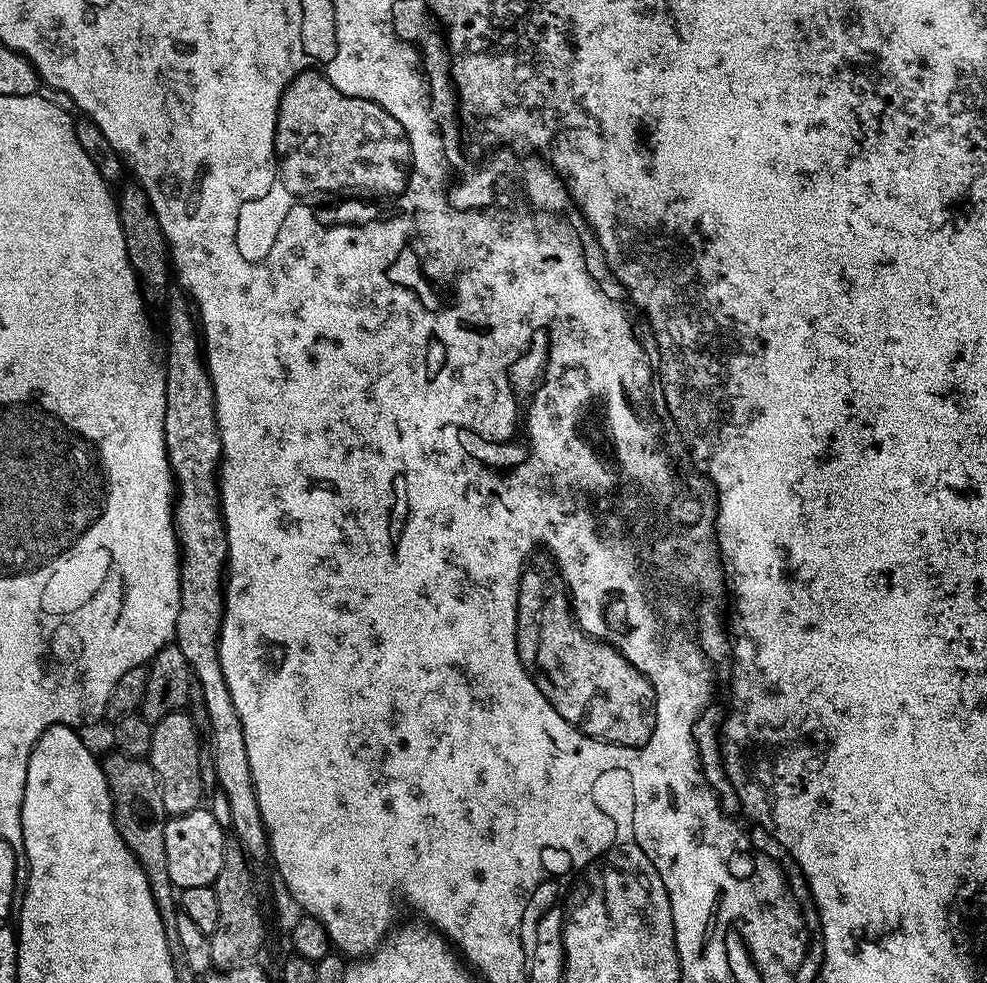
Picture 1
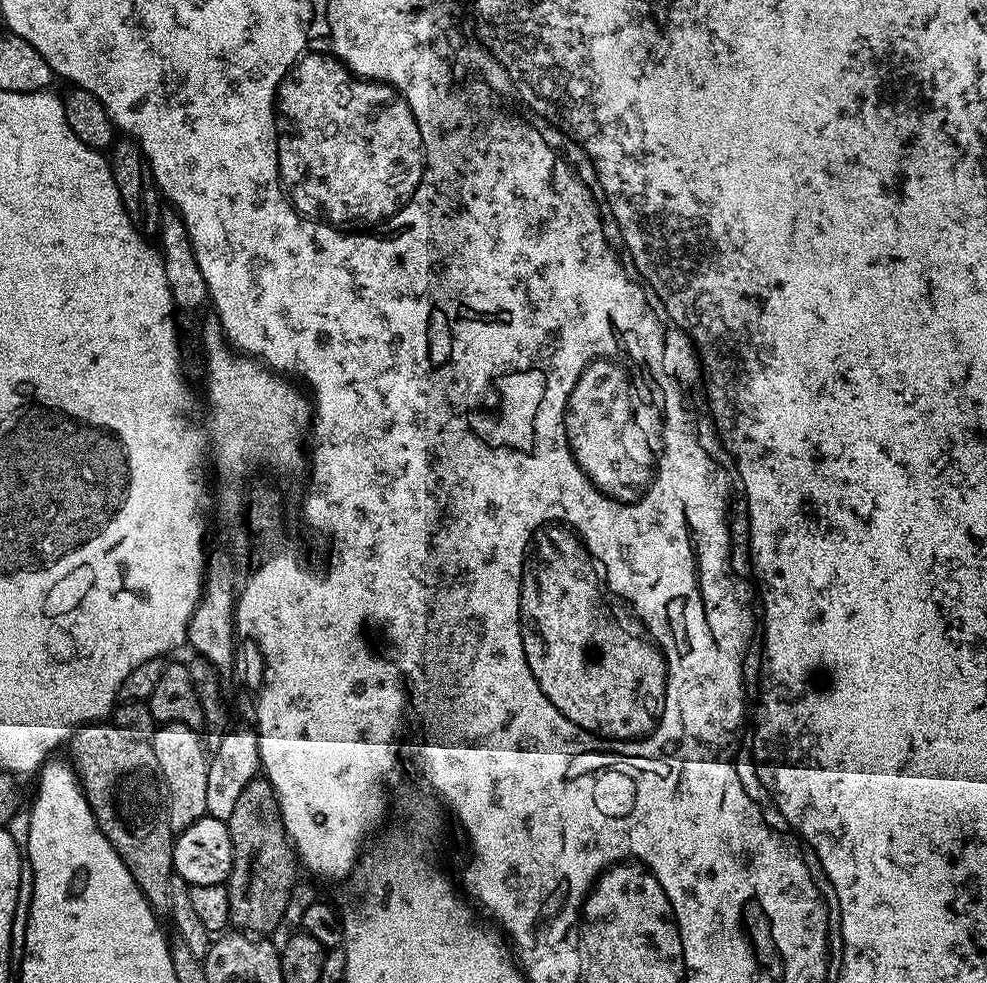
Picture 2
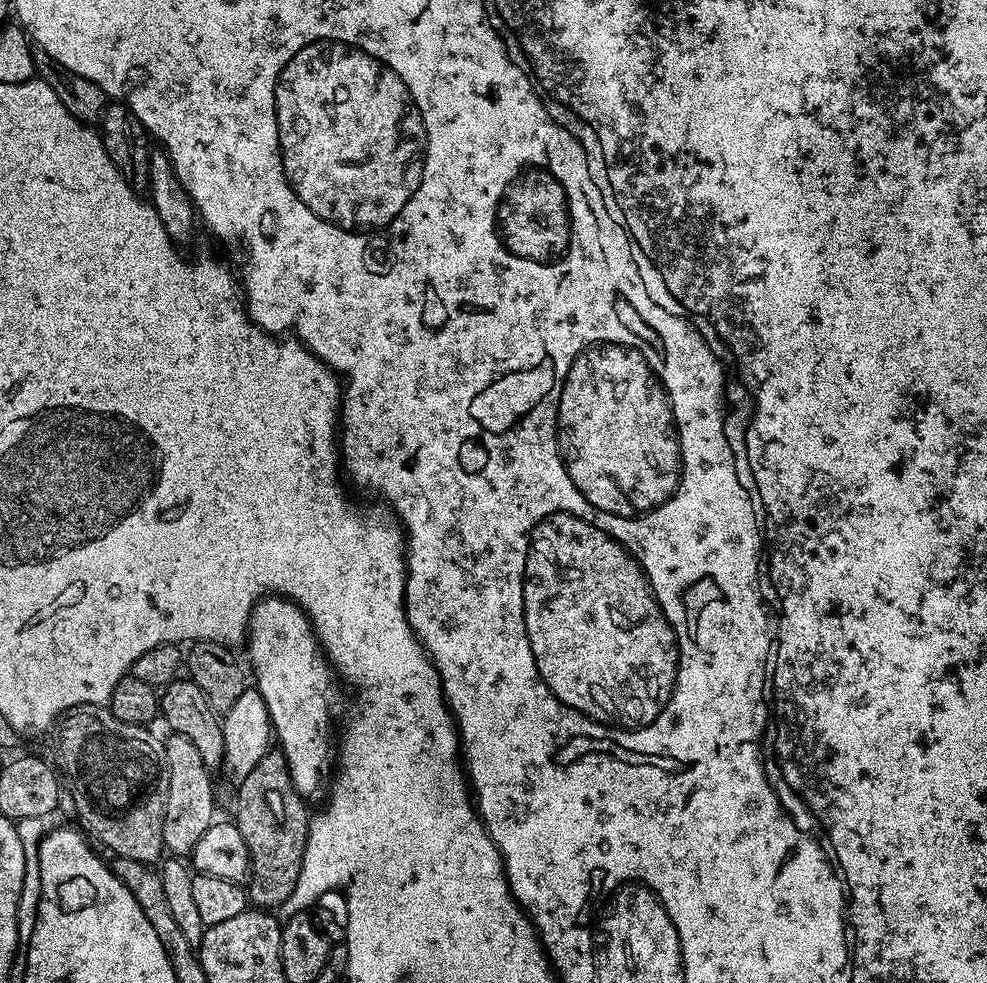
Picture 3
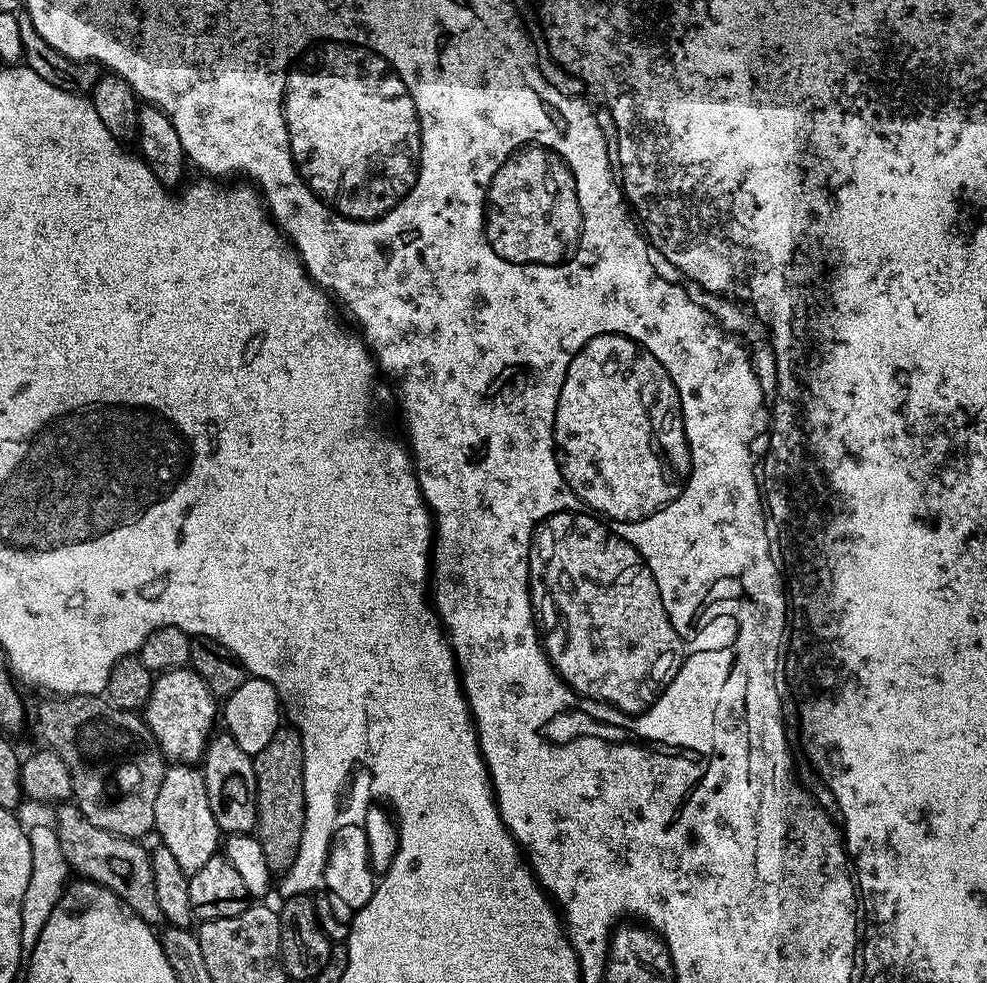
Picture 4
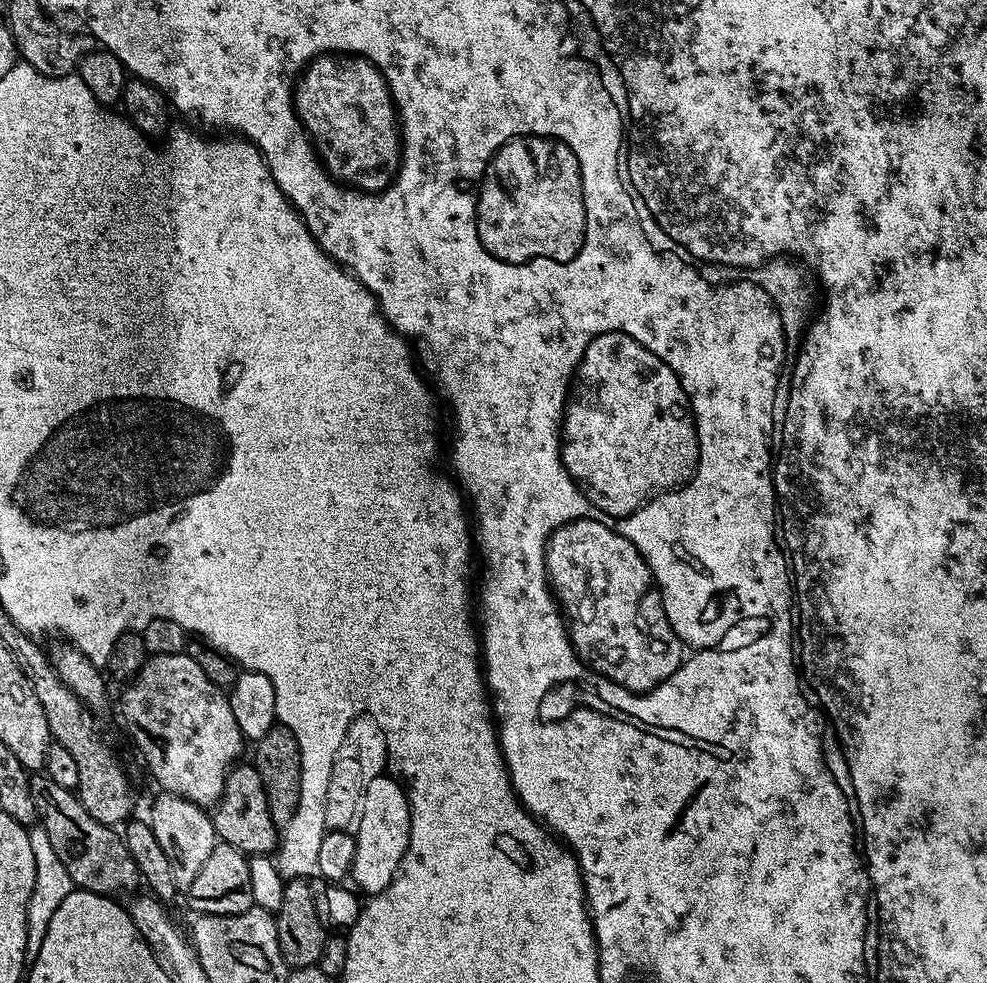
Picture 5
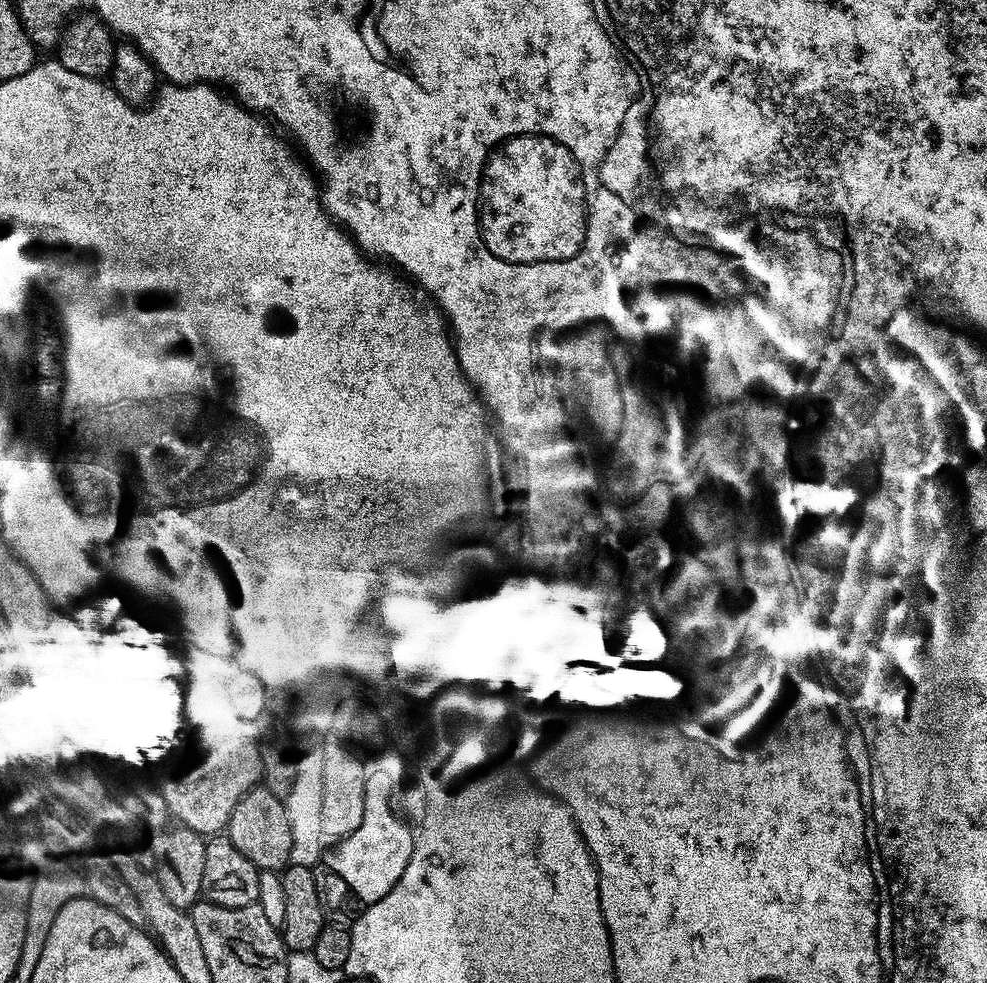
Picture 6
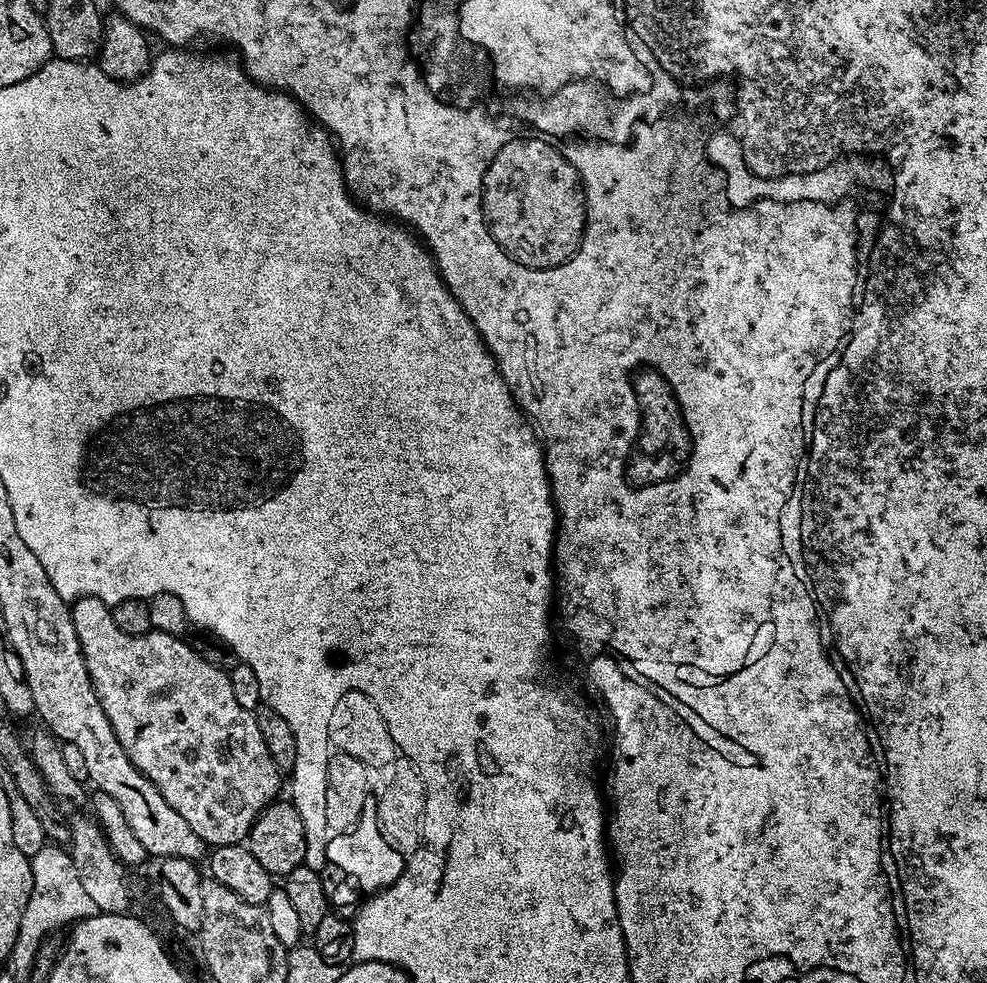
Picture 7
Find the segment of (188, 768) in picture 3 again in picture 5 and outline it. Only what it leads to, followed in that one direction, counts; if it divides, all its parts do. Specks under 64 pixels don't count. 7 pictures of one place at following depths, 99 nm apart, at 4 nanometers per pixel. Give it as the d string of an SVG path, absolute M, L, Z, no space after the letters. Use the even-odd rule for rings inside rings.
M164 792L152 804L150 823L154 830L154 838L158 838L162 850L166 850L166 858L170 858L170 870L174 870L177 889L186 890L190 882L194 882L198 870L202 870L210 850L214 850L218 842L211 815L203 807L196 805L193 800Z

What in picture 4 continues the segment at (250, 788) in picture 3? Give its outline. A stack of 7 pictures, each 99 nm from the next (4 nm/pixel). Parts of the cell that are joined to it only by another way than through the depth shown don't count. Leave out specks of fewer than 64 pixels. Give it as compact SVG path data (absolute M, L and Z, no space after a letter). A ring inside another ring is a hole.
M281 726L252 761L256 775L256 826L254 835L266 854L273 873L283 874L294 862L304 825L304 751L300 734L291 726Z

